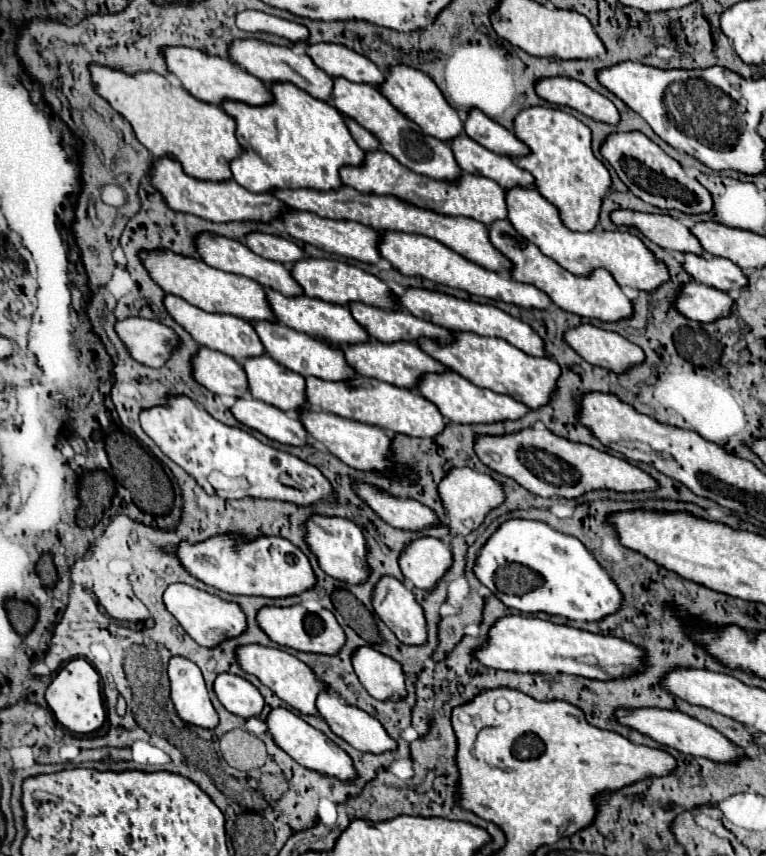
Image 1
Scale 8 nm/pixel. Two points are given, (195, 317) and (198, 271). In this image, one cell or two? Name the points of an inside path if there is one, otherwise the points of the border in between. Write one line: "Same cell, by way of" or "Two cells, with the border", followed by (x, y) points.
Two cells, with the border (165, 293), (180, 296), (180, 298), (187, 300), (194, 306), (198, 306), (198, 308), (202, 308), (202, 310), (206, 310), (206, 312), (235, 316)

